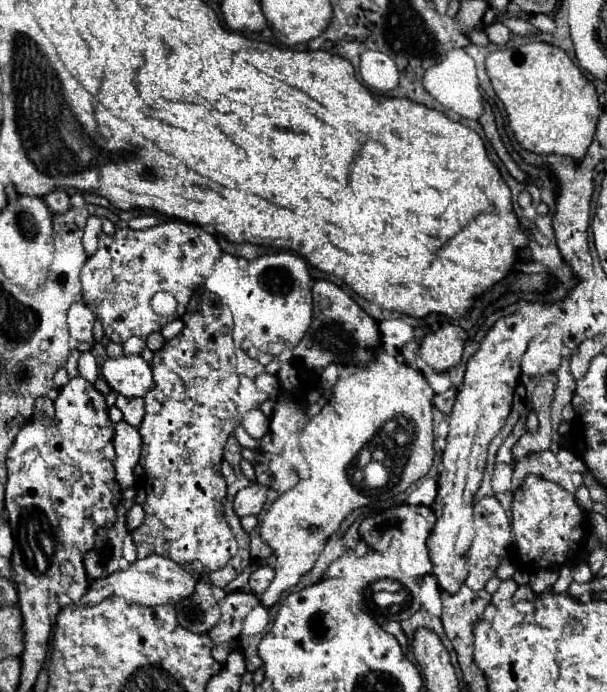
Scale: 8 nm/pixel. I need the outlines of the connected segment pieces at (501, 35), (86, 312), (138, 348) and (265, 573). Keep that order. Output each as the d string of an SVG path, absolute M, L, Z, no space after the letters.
M497 21L497 23L489 25L489 27L485 27L485 33L487 33L487 39L489 39L491 43L497 43L497 45L507 43L509 37L511 37L511 31L509 31L501 21Z
M73 303L69 307L67 327L69 327L69 335L73 339L87 341L87 343L95 343L93 323L95 323L95 313L85 303Z
M129 337L129 341L123 343L123 353L141 353L145 349L145 341L141 337Z
M263 565L263 567L255 569L255 571L251 573L251 577L249 577L249 589L251 589L255 595L261 595L261 593L267 589L267 585L271 583L273 575L275 575L273 567Z

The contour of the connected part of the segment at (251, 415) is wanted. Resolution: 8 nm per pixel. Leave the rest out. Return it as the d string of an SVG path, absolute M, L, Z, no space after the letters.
M251 409L243 419L243 427L253 439L261 439L269 431L269 419L259 409Z

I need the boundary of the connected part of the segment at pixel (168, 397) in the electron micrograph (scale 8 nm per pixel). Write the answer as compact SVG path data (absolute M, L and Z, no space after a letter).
M197 289L191 297L185 313L181 315L183 329L173 339L165 341L161 349L153 353L153 389L145 395L145 417L139 425L143 439L141 465L147 477L149 493L143 503L145 521L131 531L135 545L145 547L147 553L165 555L183 569L189 569L195 577L209 575L225 567L237 555L237 539L229 529L223 513L223 501L227 495L227 481L221 473L221 461L227 439L241 425L241 415L231 399L221 391L221 381L235 369L235 341L233 341L233 317L223 303L211 303L207 289Z

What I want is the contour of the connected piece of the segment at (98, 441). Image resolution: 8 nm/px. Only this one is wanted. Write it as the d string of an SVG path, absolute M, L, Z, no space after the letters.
M79 375L71 377L71 381L59 389L59 397L55 399L55 421L61 437L79 449L101 451L113 437L113 423L107 417L105 395Z

